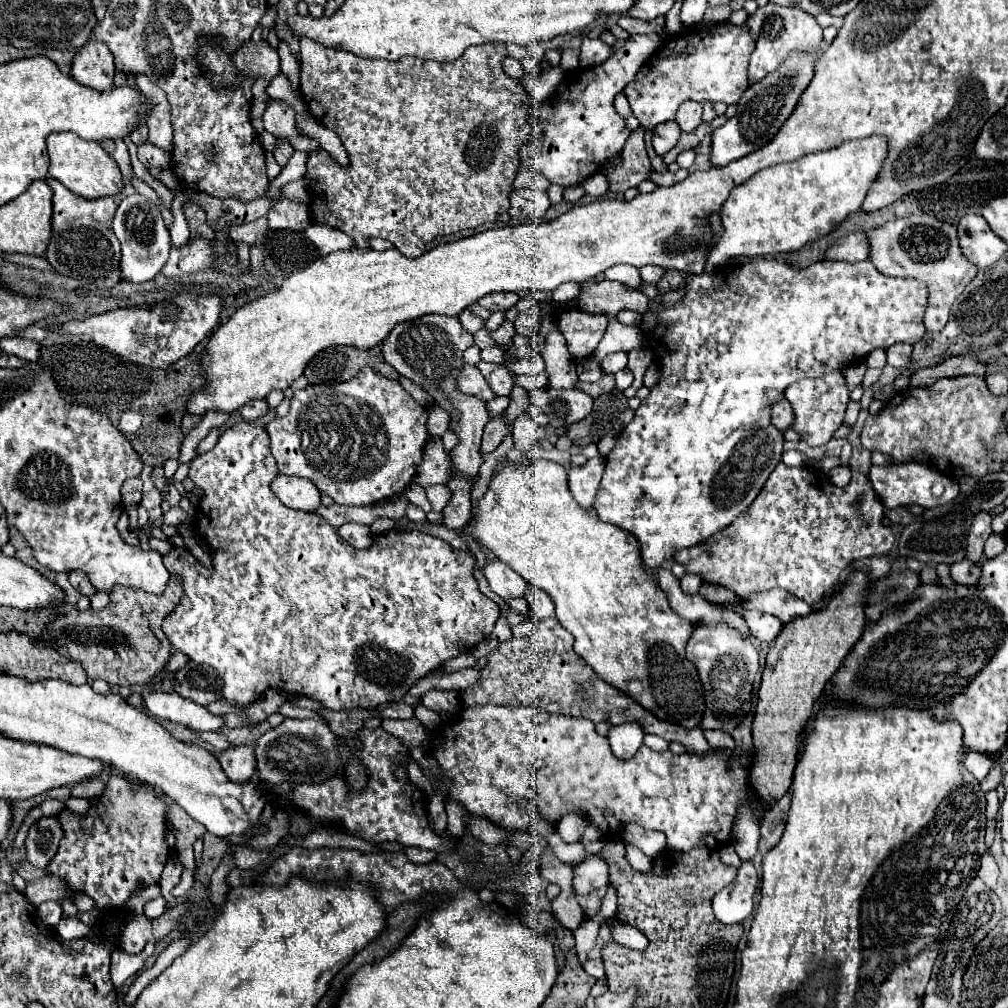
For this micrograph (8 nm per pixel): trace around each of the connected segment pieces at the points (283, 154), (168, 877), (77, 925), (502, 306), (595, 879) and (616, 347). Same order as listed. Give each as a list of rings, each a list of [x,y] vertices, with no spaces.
[[[287,139],[278,140],[276,142],[276,148],[274,148],[274,158],[276,158],[276,162],[280,164],[280,166],[284,166],[286,162],[288,162],[288,158],[292,156],[292,152],[294,152],[294,148],[290,146],[290,142]]]
[[[174,854],[172,860],[166,864],[166,868],[162,872],[162,878],[160,878],[160,888],[162,888],[162,896],[166,900],[166,908],[170,908],[170,904],[174,904],[174,900],[176,900],[172,896],[172,890],[180,880],[180,872],[182,872],[182,864],[178,862],[178,856]]]
[[[62,918],[56,928],[58,928],[58,934],[60,934],[64,940],[84,938],[86,932],[88,932],[86,924],[82,924],[82,922],[78,922],[78,920],[72,920],[72,918]]]
[[[494,292],[494,294],[486,294],[486,296],[482,296],[480,300],[478,300],[478,304],[482,306],[482,308],[488,308],[490,312],[506,312],[506,310],[510,310],[512,306],[516,306],[516,302],[520,300],[520,296],[518,294],[514,294],[514,292]]]
[[[592,854],[574,868],[572,888],[576,896],[588,896],[602,886],[608,886],[608,866],[598,854]]]
[[[612,320],[612,324],[608,324],[608,330],[599,342],[592,358],[601,365],[604,357],[601,349],[608,347],[608,352],[630,352],[632,348],[638,348],[640,344],[642,344],[642,334],[638,326],[624,326],[618,320]]]

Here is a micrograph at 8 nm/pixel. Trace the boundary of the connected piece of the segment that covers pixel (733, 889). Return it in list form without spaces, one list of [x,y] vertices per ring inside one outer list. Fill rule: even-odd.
[[[744,860],[738,868],[738,876],[732,884],[722,888],[714,900],[714,916],[722,924],[740,924],[754,910],[754,894],[758,888],[758,874],[750,860]]]

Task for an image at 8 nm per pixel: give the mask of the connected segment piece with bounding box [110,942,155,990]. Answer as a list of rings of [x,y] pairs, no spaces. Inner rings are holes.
[[[148,942],[144,952],[140,952],[140,954],[126,954],[124,950],[120,950],[120,946],[116,946],[116,950],[112,952],[112,970],[110,970],[116,990],[144,966],[144,960],[153,954],[154,950],[153,942]]]

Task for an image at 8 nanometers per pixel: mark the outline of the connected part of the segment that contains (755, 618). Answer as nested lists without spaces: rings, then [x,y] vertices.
[[[746,610],[744,620],[746,620],[752,636],[756,636],[758,640],[762,640],[766,644],[772,644],[784,626],[784,622],[780,618],[776,618],[772,614],[758,612],[758,610]]]

